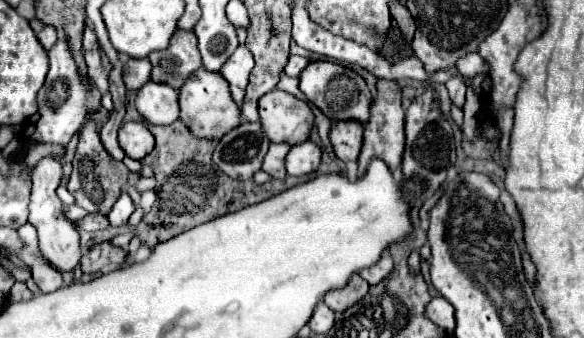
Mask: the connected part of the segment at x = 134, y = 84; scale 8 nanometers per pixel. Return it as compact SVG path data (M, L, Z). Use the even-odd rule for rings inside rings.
M141 58L141 60L129 60L123 68L123 80L127 90L139 90L145 82L149 82L151 78L151 62L149 58Z

